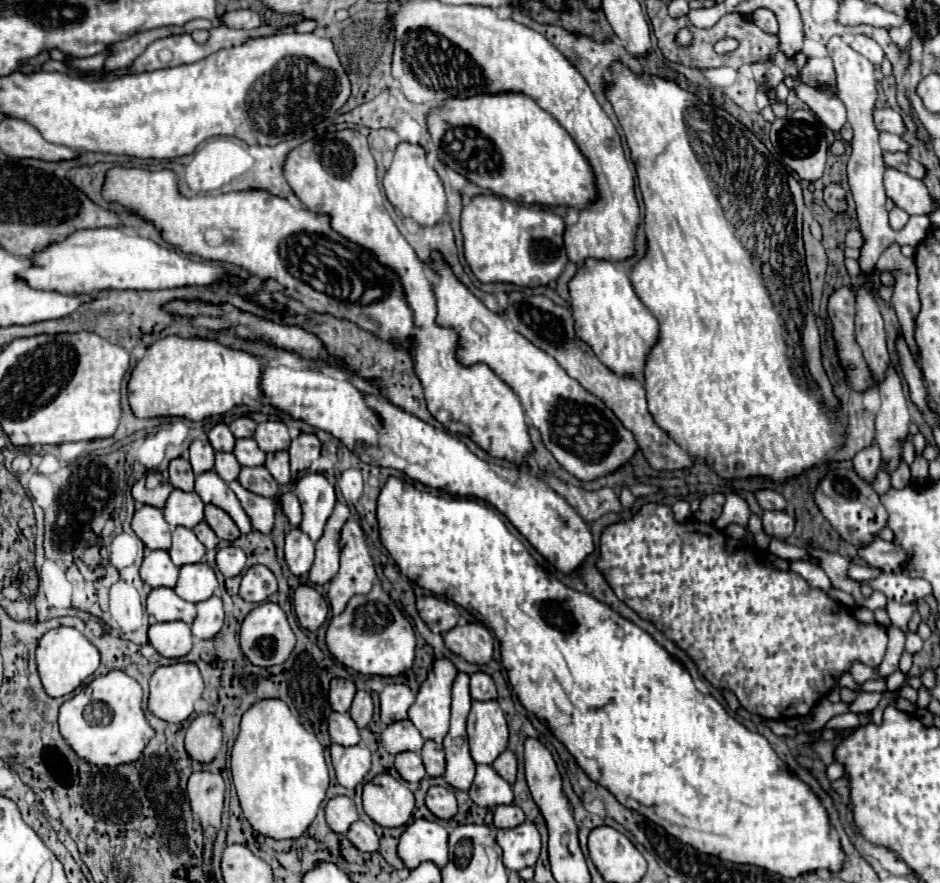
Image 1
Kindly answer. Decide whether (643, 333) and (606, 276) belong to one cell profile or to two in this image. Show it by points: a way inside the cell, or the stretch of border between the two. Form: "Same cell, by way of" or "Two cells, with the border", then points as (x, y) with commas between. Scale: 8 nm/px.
Same cell, by way of (632, 321)

